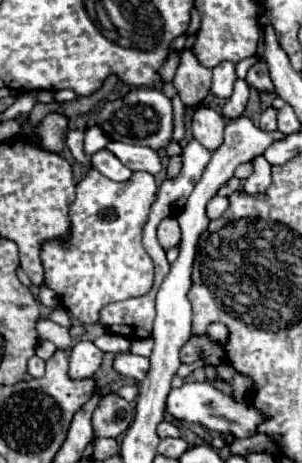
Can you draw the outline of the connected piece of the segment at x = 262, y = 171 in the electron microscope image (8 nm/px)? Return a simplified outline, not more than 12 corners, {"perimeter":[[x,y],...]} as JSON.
{"perimeter":[[264,155],[252,159],[252,175],[244,181],[246,193],[266,191],[272,165]]}

